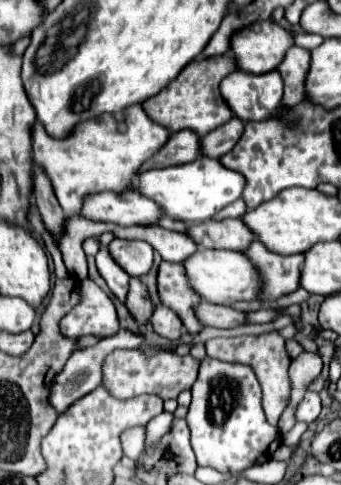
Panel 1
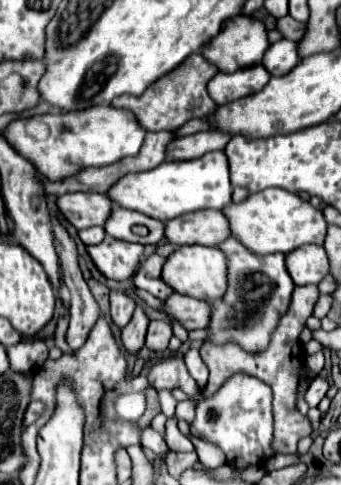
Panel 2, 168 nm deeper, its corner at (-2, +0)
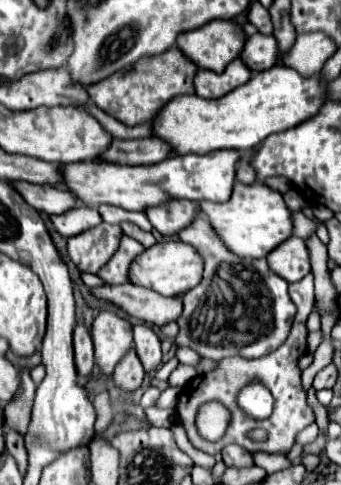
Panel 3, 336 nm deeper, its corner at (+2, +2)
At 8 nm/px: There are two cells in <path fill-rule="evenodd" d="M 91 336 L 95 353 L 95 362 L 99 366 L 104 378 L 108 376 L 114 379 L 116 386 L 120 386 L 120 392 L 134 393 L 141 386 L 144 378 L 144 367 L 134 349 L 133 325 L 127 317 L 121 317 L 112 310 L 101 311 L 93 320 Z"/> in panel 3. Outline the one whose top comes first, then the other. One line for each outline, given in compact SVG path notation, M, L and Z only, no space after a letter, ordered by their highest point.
M112 310L101 311L93 320L91 336L95 362L104 378L112 377L116 364L134 348L133 325Z
M133 348L116 364L111 380L114 379L116 386L120 386L120 392L134 393L141 386L144 373L142 362Z

